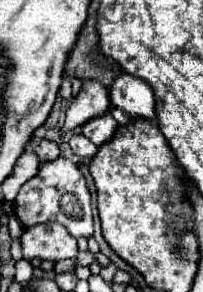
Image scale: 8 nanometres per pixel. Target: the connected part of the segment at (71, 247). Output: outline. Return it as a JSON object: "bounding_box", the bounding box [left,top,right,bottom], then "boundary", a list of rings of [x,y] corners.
{"bounding_box":[21,223,77,259],"boundary":[[[47,223],[47,225],[35,225],[31,229],[25,229],[21,237],[23,257],[25,259],[75,259],[77,257],[77,239],[63,229],[63,225]]]}

